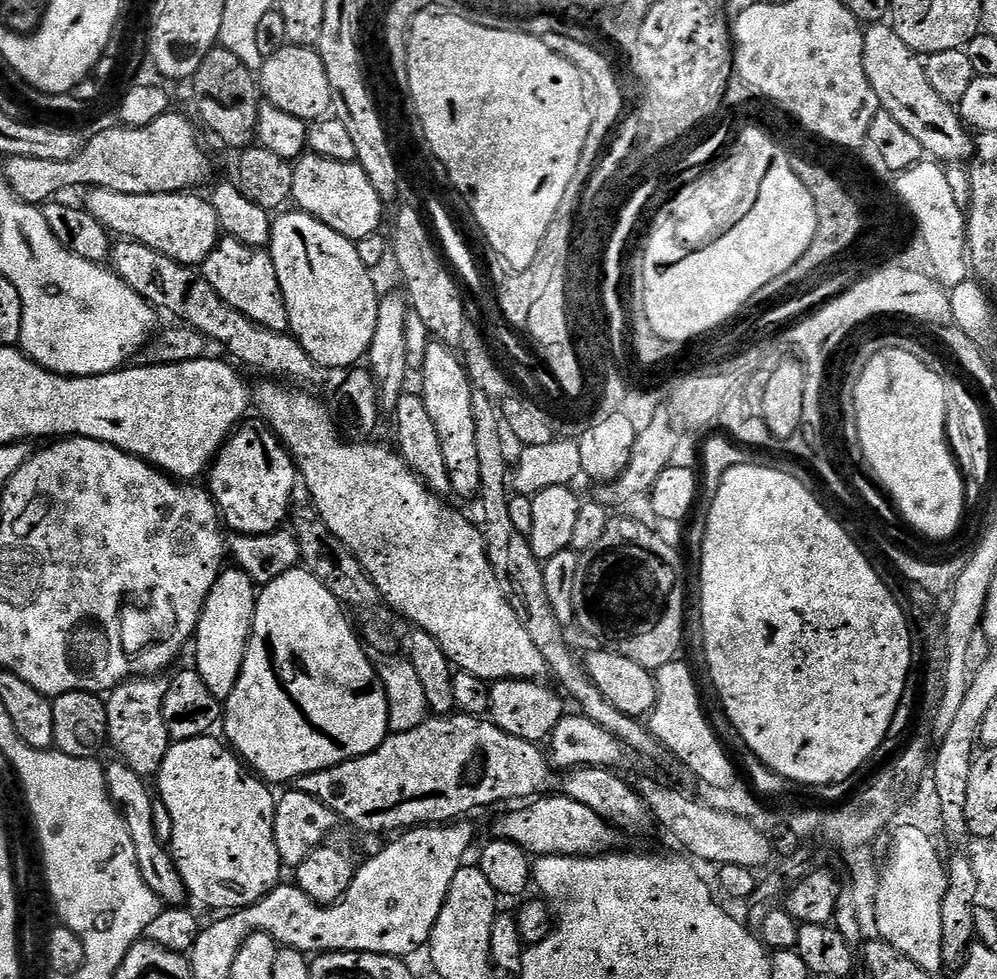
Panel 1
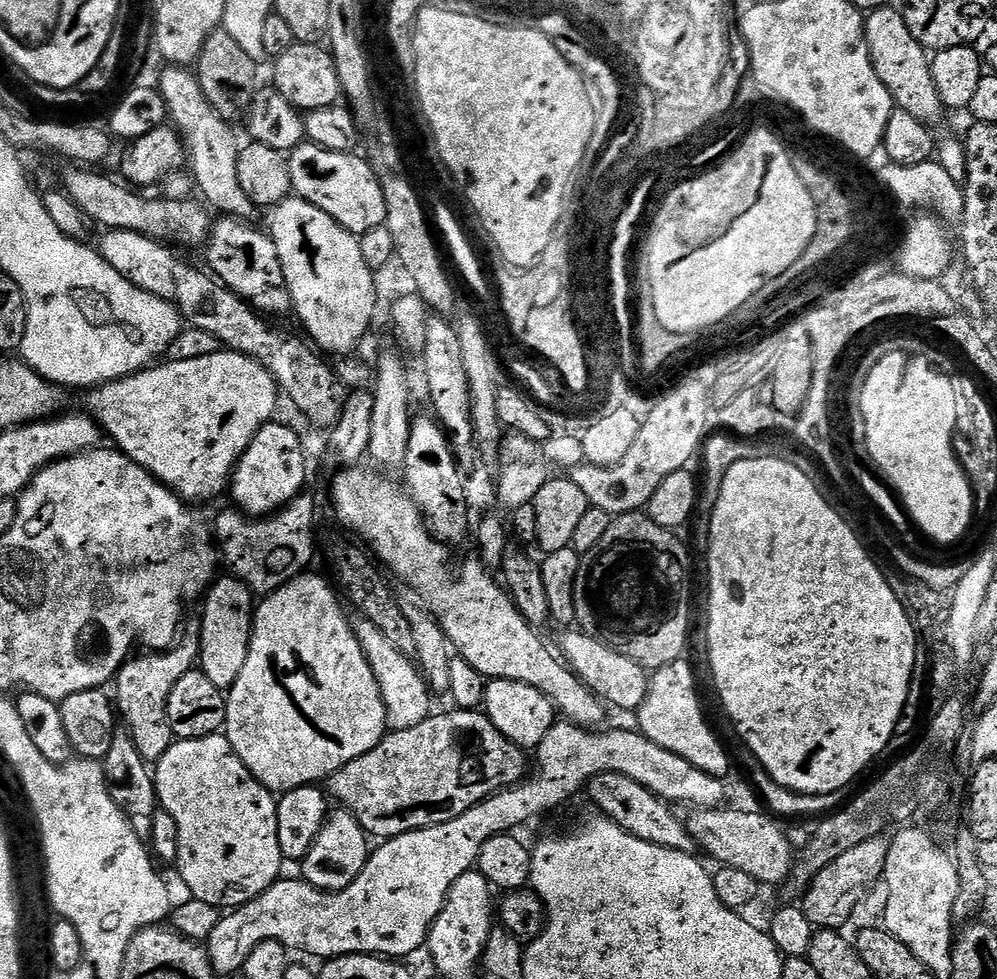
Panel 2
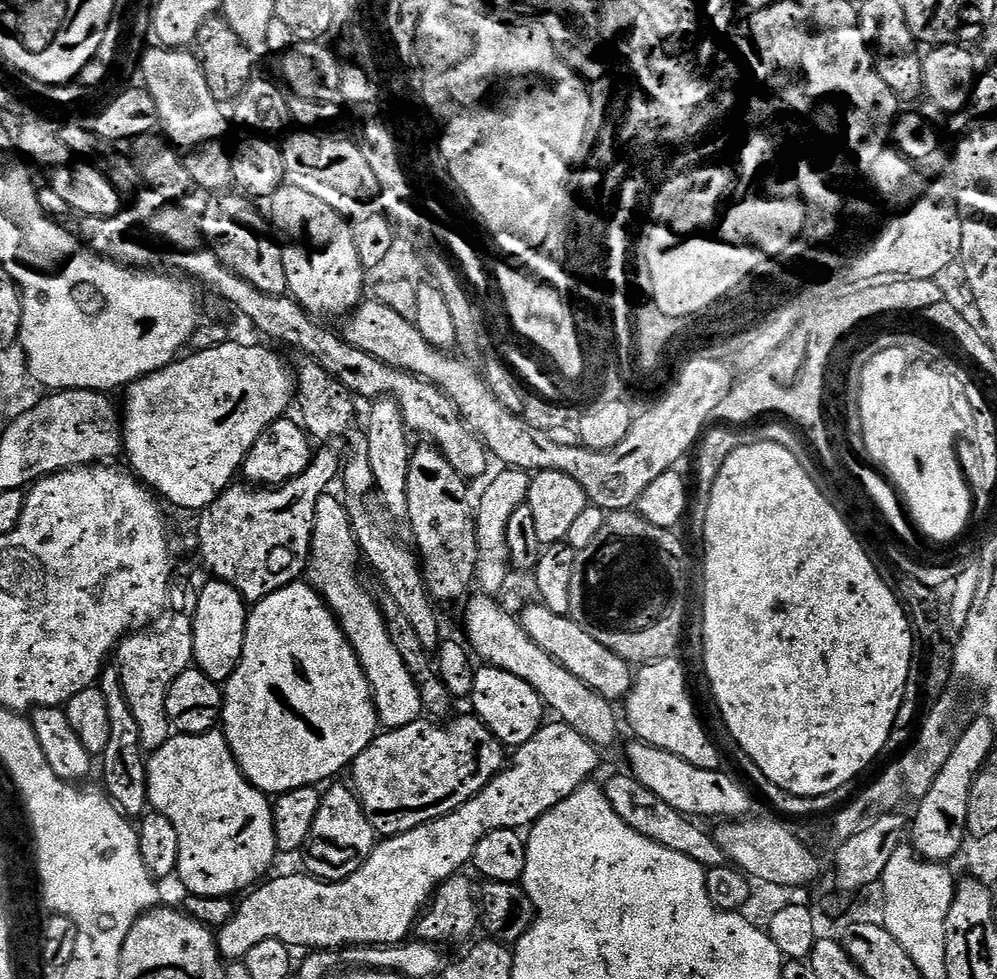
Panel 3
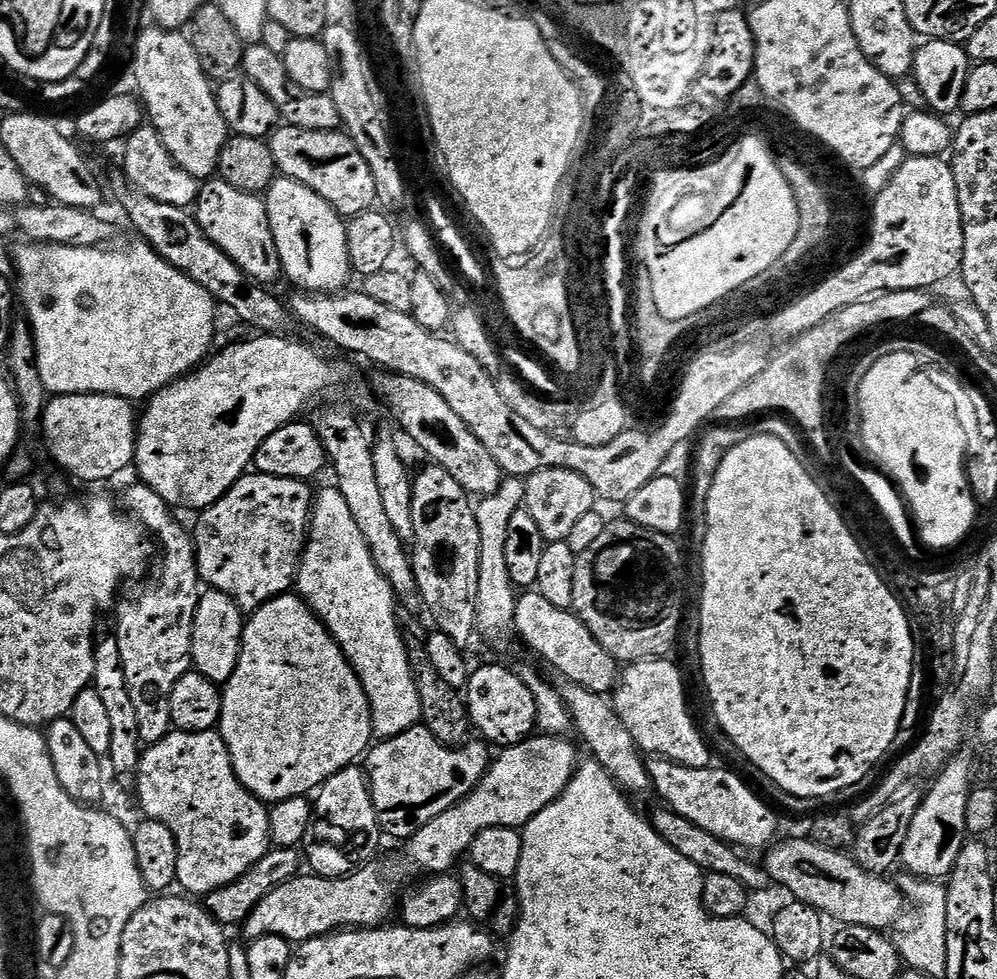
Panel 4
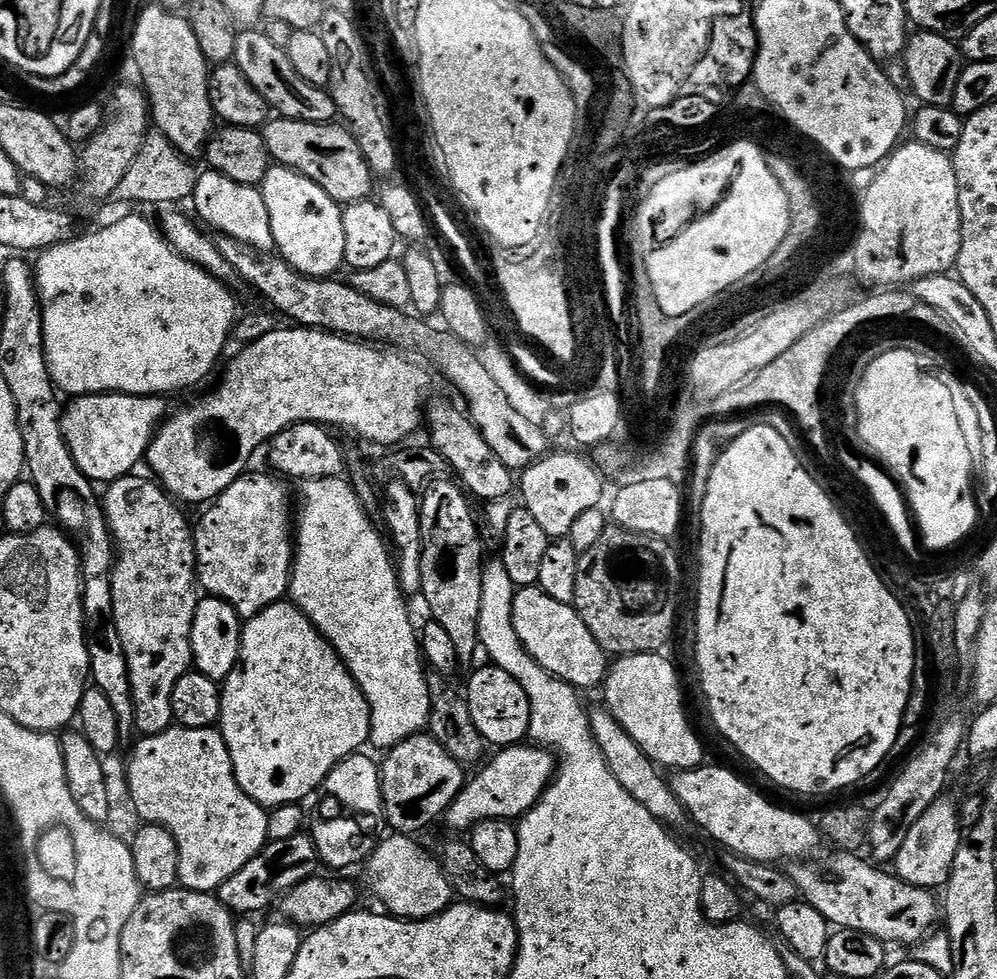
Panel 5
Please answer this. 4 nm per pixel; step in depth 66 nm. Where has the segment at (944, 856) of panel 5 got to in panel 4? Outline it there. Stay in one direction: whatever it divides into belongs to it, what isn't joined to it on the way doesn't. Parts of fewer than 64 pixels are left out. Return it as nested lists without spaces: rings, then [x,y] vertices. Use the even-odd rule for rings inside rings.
[[[964,754],[953,756],[931,781],[932,789],[923,793],[900,855],[900,864],[908,867],[905,869],[909,873],[934,881],[943,881],[952,875],[954,862],[958,862],[958,854],[962,854],[970,836],[966,826],[966,810],[967,800],[974,789],[971,764],[971,759],[964,757]]]

